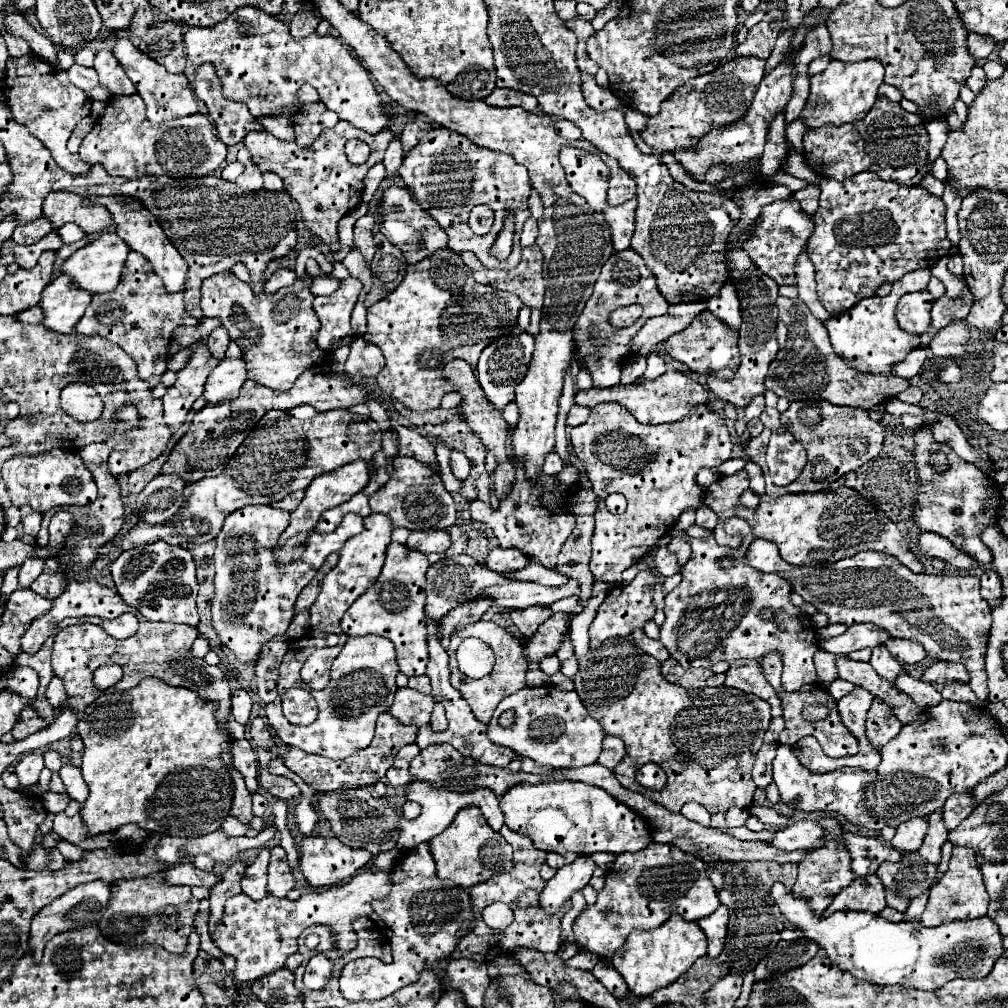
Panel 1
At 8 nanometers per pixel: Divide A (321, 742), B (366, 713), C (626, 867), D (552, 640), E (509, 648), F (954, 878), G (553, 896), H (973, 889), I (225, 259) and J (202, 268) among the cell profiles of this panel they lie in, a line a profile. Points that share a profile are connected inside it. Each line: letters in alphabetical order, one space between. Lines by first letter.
A B
C
D
E
F H
G
I J

